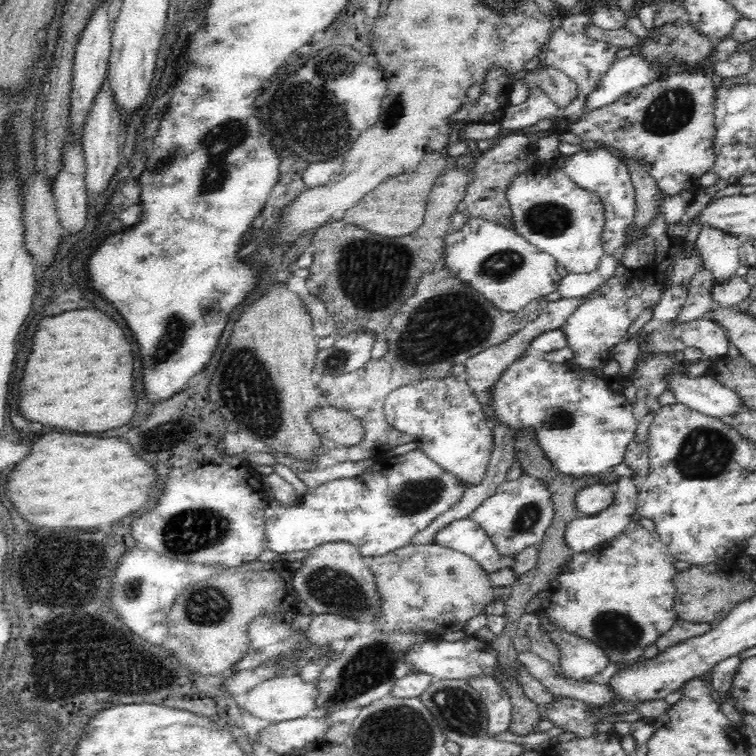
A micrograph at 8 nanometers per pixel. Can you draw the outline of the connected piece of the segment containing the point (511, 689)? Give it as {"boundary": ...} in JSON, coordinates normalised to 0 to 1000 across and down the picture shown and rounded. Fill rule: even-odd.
{"boundary":[[[659,901],[665,905],[677,922],[677,956],[675,968],[680,974],[698,974],[698,971],[714,971],[717,966],[709,966],[716,955],[713,934],[704,926],[698,926],[680,901]]]}

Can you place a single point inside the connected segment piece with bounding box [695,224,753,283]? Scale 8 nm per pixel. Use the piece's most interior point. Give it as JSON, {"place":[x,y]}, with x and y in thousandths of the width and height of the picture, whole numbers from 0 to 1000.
{"place":[950,331]}

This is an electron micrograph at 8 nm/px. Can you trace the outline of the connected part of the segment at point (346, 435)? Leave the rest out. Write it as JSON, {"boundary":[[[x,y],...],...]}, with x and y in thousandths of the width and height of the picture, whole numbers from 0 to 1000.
{"boundary":[[[429,534],[413,545],[411,560],[435,589],[464,593],[480,585],[483,563],[464,545]]]}

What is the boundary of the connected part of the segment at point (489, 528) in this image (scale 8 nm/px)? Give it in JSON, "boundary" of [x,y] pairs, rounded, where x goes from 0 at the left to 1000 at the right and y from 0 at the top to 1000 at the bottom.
{"boundary":[[[696,626],[683,635],[668,635],[622,680],[622,685],[651,710],[663,731],[683,735],[702,721],[712,722],[734,687],[729,640]]]}

